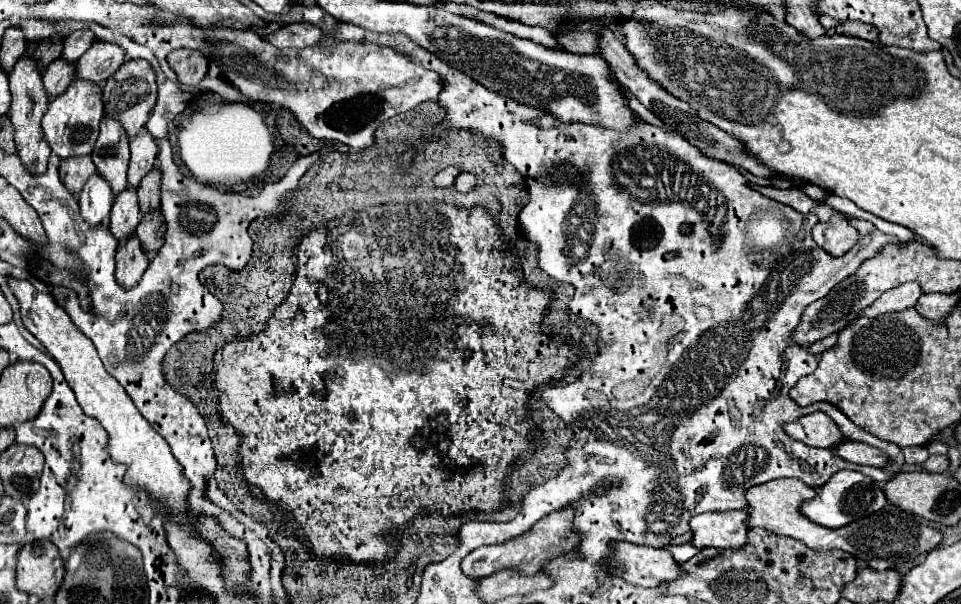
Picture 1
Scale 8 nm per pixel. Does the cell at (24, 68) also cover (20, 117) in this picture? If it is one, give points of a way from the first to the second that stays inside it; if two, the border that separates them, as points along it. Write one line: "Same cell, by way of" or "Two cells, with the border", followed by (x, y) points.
Same cell, by way of (21, 90)

